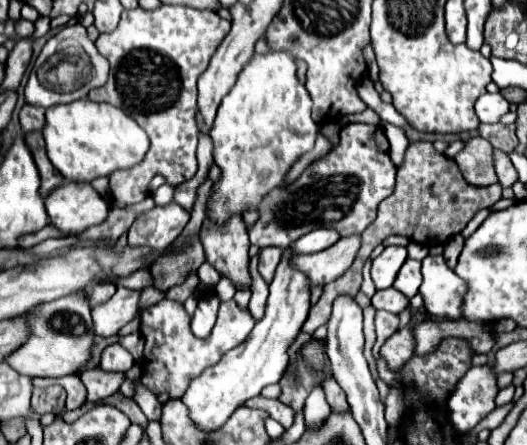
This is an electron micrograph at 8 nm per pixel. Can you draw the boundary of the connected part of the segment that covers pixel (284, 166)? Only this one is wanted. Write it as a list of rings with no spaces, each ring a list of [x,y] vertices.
[[[269,52],[265,56],[255,54],[245,68],[239,72],[235,86],[221,100],[217,118],[213,122],[213,158],[221,170],[217,182],[211,188],[211,200],[207,206],[207,220],[215,230],[223,232],[231,216],[243,216],[247,210],[257,210],[257,202],[291,170],[291,166],[307,152],[313,150],[317,140],[317,124],[311,118],[311,98],[303,84],[299,84],[295,74],[295,58],[287,52]]]

